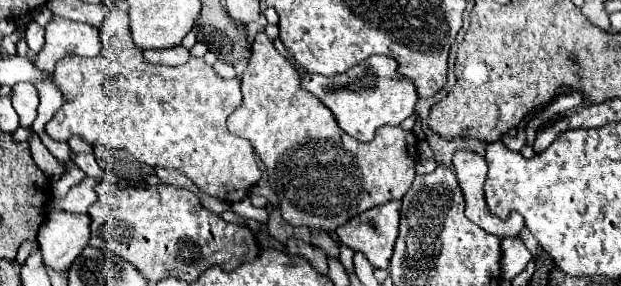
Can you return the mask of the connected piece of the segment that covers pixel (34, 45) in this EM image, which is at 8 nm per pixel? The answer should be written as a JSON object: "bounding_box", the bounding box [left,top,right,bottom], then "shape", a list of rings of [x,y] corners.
{"bounding_box":[26,21,44,53],"shape":[[[30,21],[28,29],[26,29],[26,43],[32,53],[38,53],[44,45],[44,29],[36,21]]]}

